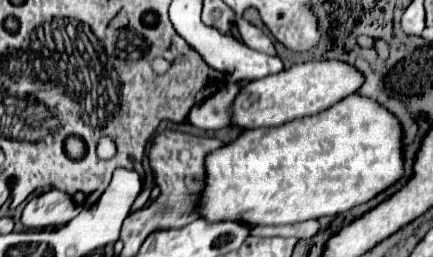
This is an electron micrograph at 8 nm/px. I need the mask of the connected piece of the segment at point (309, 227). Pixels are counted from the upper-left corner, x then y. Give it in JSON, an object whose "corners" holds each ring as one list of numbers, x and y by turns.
{"corners":[[307,220,299,224,287,226,267,226,267,228,251,228,251,236,295,236,295,238,311,238,319,232,317,220]]}

